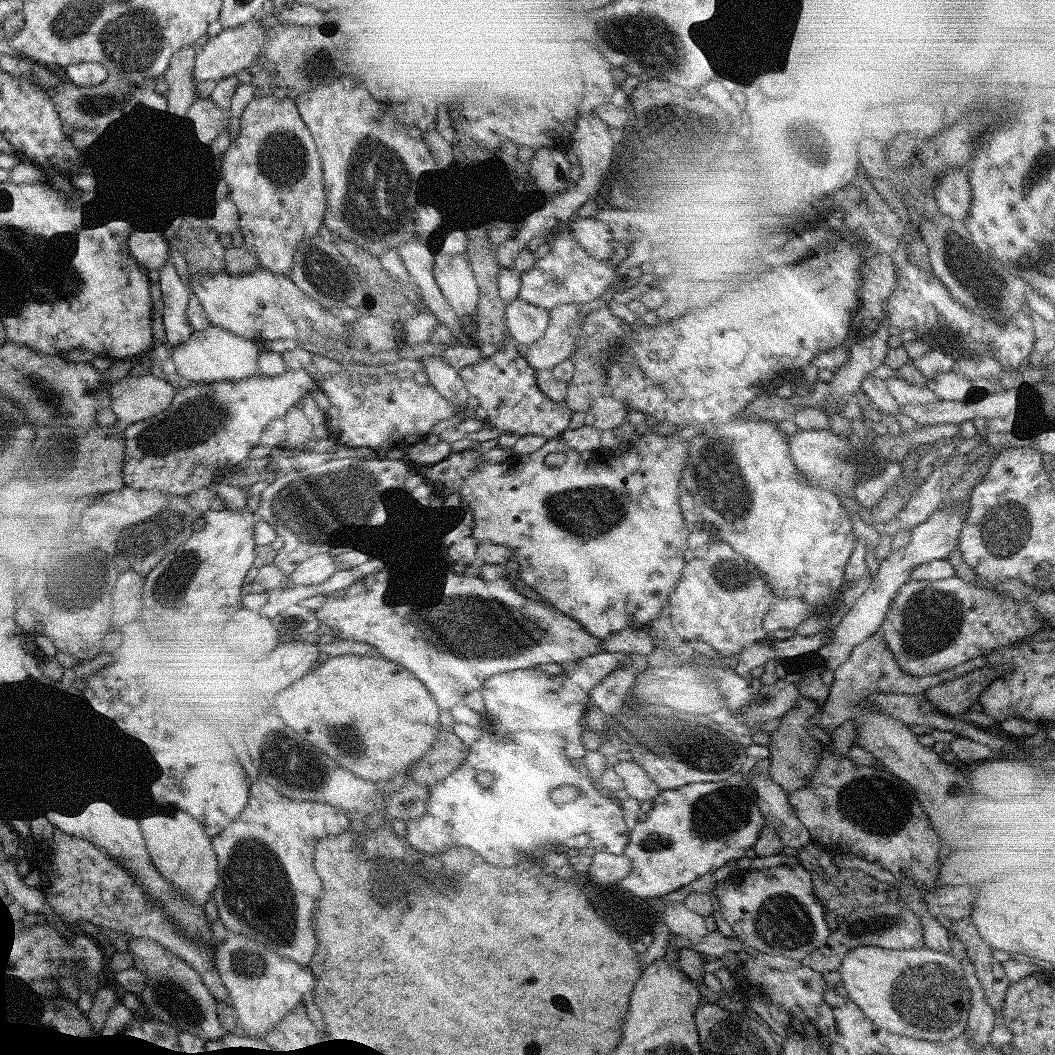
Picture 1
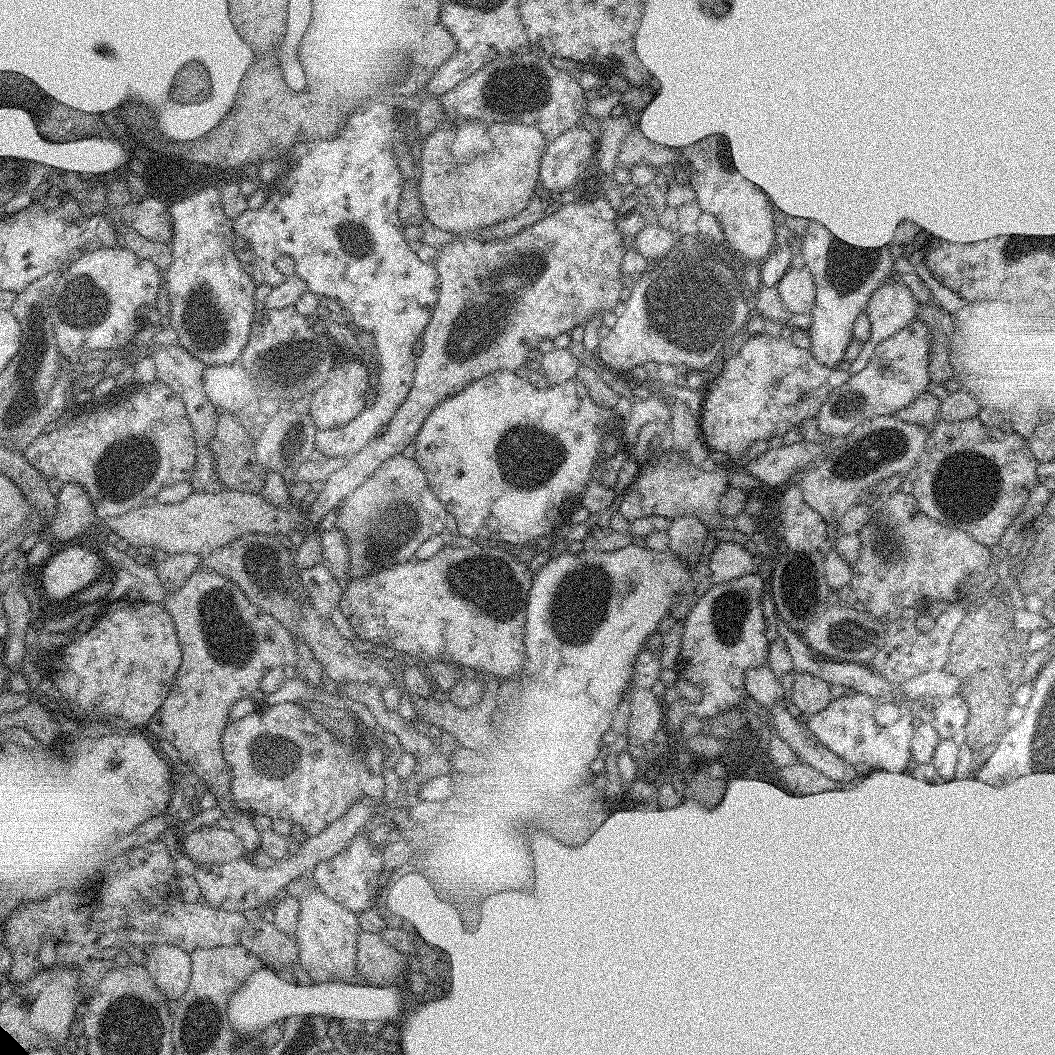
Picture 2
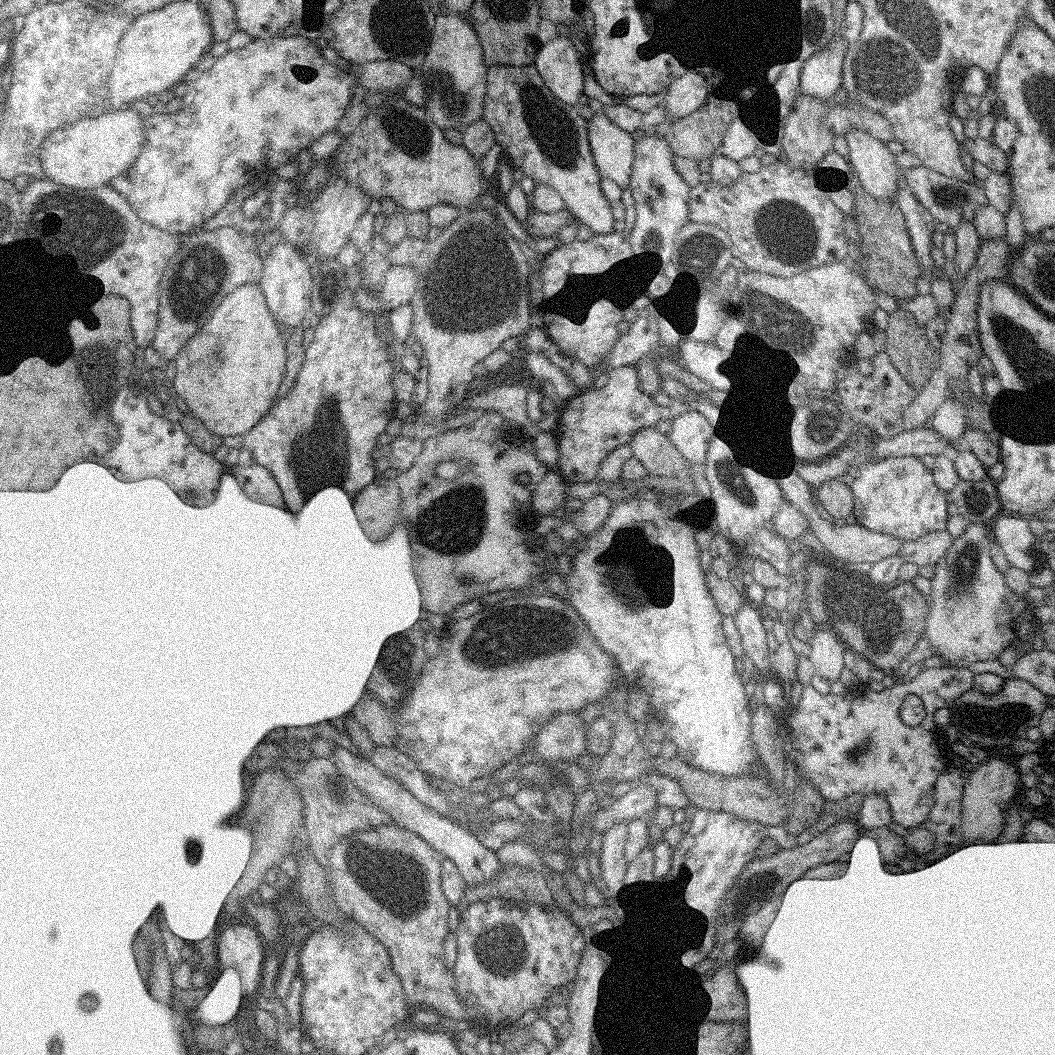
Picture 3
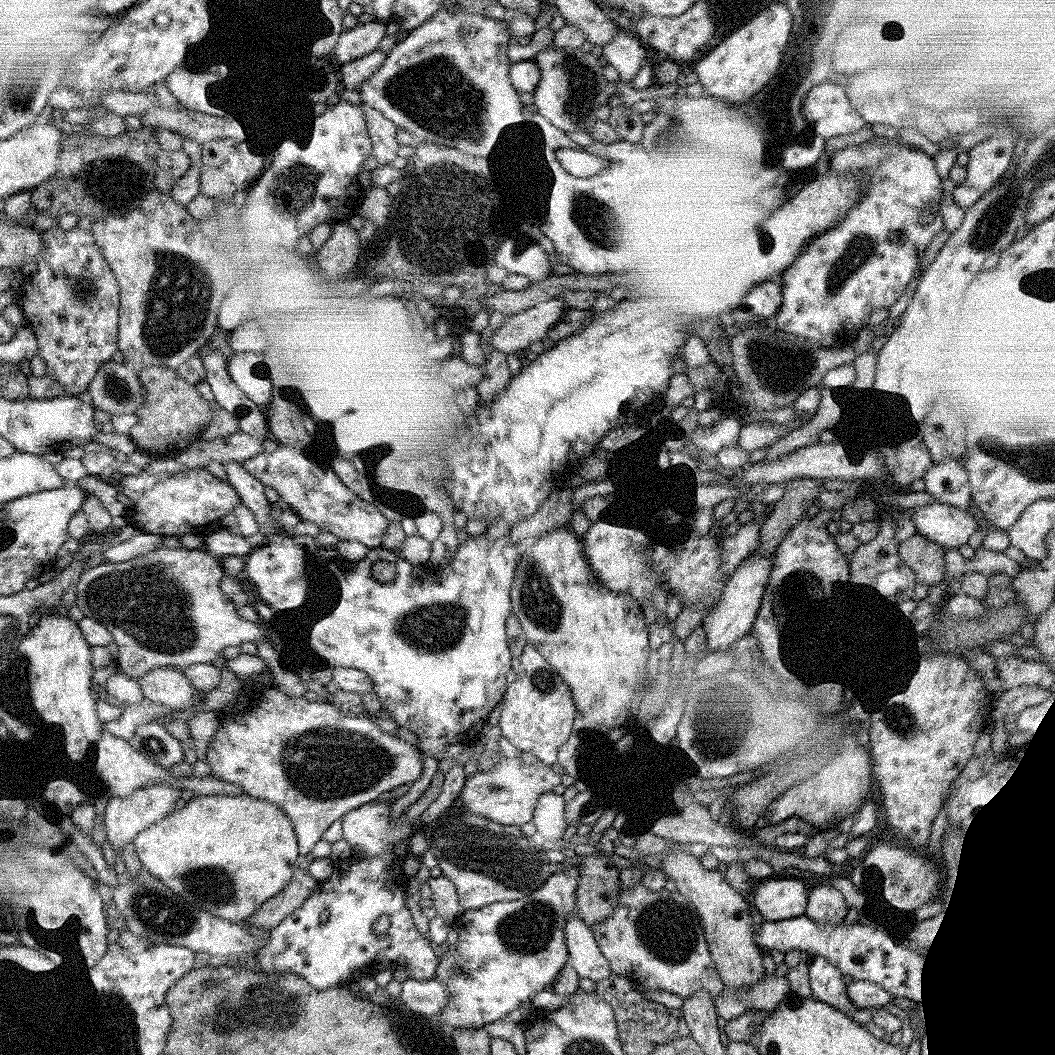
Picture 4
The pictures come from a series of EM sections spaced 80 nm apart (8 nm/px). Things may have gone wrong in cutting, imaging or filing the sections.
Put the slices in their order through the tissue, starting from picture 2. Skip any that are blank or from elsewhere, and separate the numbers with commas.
2, 3, 1, 4

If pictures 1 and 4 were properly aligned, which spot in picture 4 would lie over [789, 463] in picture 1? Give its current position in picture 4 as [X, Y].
[590, 562]

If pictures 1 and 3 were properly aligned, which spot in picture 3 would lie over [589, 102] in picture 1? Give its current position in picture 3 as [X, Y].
[897, 544]

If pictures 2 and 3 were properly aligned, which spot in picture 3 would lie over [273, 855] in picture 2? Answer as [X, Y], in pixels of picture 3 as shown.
[562, 1023]

